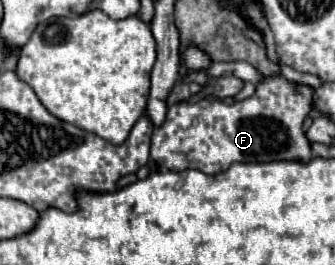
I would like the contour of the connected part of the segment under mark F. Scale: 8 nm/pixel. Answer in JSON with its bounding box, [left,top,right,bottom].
[150,77,312,175]

